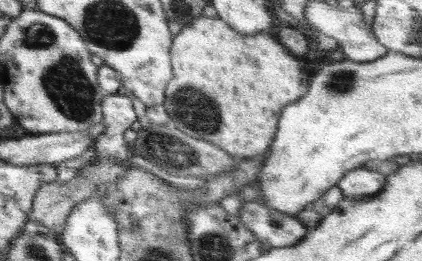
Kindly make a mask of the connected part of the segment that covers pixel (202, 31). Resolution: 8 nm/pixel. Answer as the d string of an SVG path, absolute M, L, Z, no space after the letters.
M202 16L184 26L171 45L172 78L165 90L163 107L171 118L171 125L192 138L202 138L219 146L237 160L265 155L274 135L282 108L304 94L304 80L300 63L287 47L277 41L274 33L258 32L244 36L230 28L220 17Z

